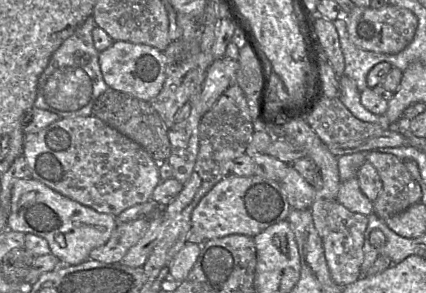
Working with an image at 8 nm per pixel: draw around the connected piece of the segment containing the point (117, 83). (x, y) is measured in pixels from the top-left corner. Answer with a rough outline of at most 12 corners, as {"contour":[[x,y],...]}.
{"contour":[[115,41],[99,53],[110,89],[147,102],[161,92],[164,53]]}

